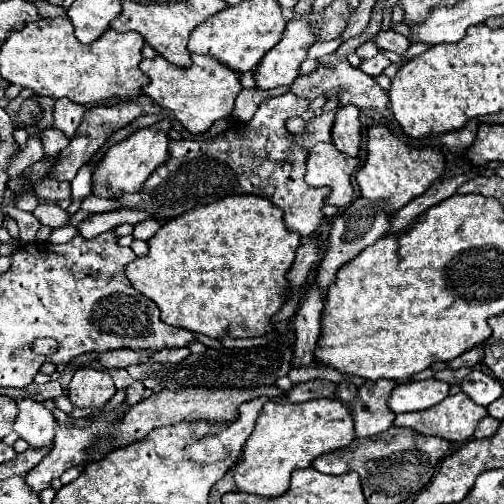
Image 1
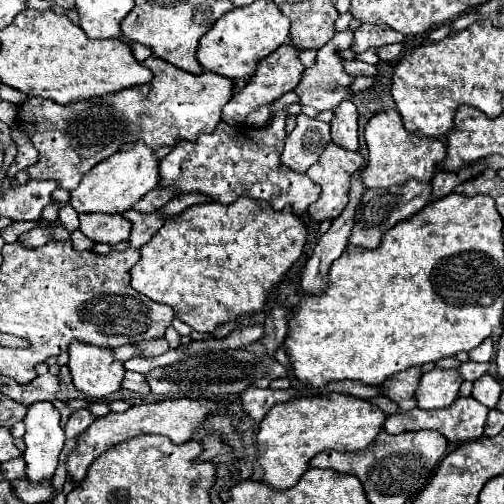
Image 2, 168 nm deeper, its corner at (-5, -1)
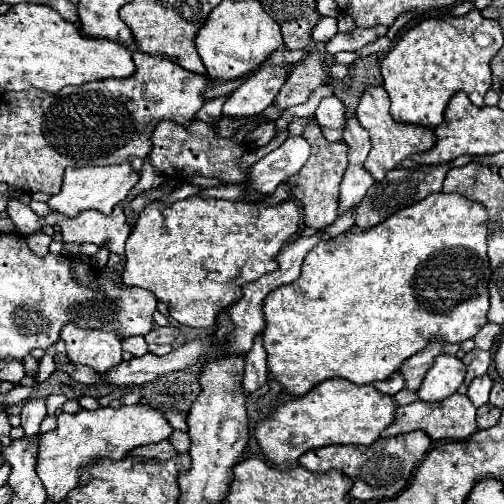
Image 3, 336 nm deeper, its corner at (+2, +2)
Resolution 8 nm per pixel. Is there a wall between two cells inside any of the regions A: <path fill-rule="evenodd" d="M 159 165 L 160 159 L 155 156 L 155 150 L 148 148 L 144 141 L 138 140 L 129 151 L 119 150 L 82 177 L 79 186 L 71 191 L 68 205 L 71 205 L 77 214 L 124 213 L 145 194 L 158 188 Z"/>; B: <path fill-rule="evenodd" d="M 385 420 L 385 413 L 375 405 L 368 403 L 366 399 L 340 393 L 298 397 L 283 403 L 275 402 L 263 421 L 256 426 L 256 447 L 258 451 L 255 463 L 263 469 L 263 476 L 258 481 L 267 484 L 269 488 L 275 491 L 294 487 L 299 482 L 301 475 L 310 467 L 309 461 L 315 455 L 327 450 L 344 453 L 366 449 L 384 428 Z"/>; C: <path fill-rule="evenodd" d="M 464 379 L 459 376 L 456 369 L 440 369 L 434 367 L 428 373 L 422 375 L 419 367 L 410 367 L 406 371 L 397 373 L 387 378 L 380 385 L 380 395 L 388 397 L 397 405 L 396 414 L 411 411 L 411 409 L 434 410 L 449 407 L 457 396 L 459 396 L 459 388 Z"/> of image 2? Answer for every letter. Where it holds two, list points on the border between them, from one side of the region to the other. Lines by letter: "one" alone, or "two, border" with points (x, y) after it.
A: one
B: one
C: two, border (422, 375), (413, 394), (417, 406)

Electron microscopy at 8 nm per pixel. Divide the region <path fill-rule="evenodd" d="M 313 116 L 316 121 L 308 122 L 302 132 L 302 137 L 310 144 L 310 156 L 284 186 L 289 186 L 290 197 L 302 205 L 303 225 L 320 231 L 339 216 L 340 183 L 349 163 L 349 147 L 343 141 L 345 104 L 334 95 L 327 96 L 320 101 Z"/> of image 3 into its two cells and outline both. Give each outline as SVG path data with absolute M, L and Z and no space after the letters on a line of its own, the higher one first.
M331 95L323 98L313 116L328 142L343 141L343 131L346 124L345 104L336 96Z
M316 121L306 124L302 137L310 144L310 156L284 186L289 186L290 197L302 205L303 225L320 231L339 216L340 183L348 167L349 147L344 141L328 142Z

